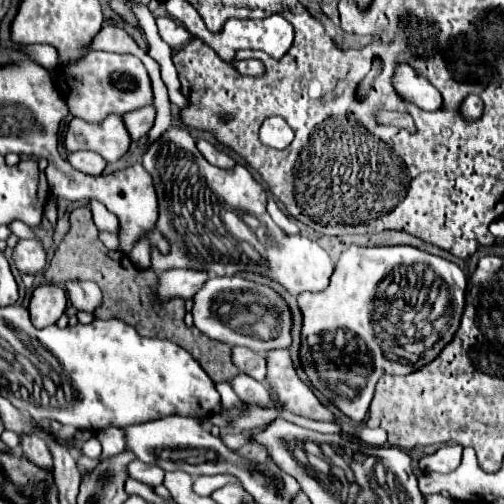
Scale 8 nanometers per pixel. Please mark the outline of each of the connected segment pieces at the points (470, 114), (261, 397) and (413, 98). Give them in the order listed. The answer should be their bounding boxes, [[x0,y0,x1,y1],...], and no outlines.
[[460,96,482,118],[230,374,274,408],[392,62,442,110]]

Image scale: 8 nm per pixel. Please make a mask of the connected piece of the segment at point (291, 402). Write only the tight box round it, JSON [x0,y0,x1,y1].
[266,350,334,422]

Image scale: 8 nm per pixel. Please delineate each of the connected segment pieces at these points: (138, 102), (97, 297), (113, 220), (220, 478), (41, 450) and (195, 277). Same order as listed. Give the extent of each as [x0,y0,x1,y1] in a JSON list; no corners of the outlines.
[[60,52,152,122],[66,282,102,316],[89,200,120,234],[193,474,239,496],[22,434,52,468],[158,268,208,300]]

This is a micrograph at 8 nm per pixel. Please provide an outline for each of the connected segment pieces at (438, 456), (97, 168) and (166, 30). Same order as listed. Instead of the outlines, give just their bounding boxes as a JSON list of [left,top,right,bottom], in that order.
[[418,446,462,472],[68,150,106,176],[156,16,190,48]]

